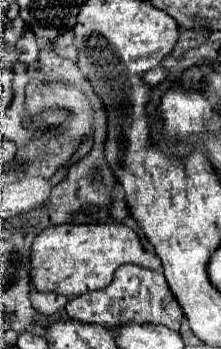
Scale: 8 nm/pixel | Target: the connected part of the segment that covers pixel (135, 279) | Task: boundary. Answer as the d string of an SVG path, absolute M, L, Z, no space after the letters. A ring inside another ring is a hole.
M134 264L120 266L114 274L114 280L104 290L70 298L70 302L66 304L66 314L80 322L90 322L100 326L118 326L118 324L124 326L124 324L148 322L148 324L163 325L176 332L180 330L180 322L184 318L182 308L168 288L164 274Z

